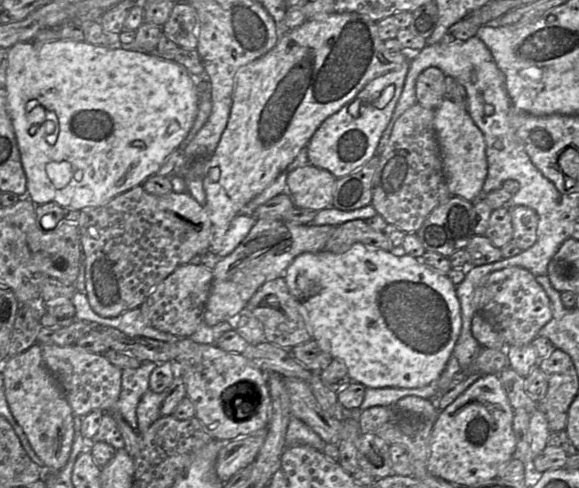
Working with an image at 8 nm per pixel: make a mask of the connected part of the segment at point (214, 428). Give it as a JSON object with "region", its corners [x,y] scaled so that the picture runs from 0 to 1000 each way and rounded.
{"region":[[[345,705],[344,744],[309,764],[321,791],[321,811],[335,826],[337,852],[368,900],[396,904],[461,879],[468,850],[468,811],[459,764],[418,725],[392,721],[371,705]]]}

